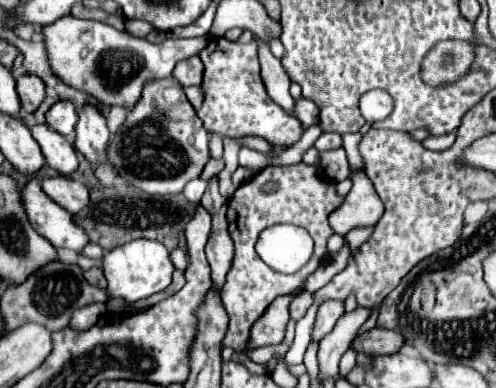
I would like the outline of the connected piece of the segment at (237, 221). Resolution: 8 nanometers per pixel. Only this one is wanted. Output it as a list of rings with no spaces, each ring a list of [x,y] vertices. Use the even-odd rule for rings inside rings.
[[[304,162],[292,166],[267,167],[253,176],[249,182],[241,184],[233,194],[233,198],[229,200],[227,222],[229,222],[229,234],[235,242],[235,256],[227,272],[225,284],[221,288],[221,300],[229,314],[229,330],[225,334],[223,346],[231,346],[235,352],[241,352],[249,344],[251,326],[255,324],[257,318],[263,316],[269,304],[279,296],[297,294],[303,288],[309,274],[313,274],[327,258],[327,238],[333,234],[329,226],[329,214],[337,210],[337,206],[341,206],[345,196],[337,194],[335,182],[329,182],[329,178],[319,175],[318,172],[317,166]],[[271,180],[279,182],[279,190],[275,194],[265,194],[261,186]],[[273,224],[301,226],[309,232],[309,236],[315,242],[315,252],[311,260],[297,274],[275,272],[255,252],[255,242],[259,234]]]

